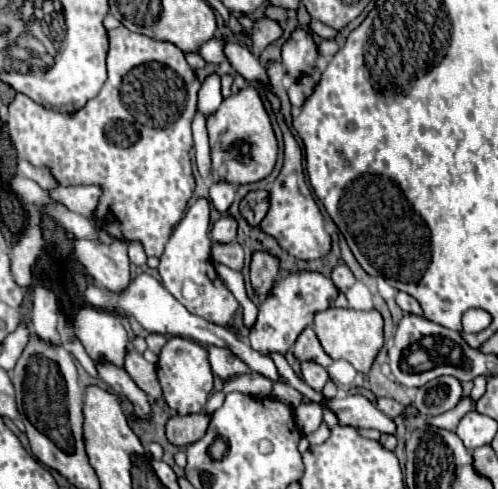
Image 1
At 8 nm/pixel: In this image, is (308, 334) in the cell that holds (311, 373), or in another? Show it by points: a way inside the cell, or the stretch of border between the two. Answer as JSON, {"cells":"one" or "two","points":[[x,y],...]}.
{"cells":"two","points":[[300,361],[312,361],[320,364],[320,366],[323,366],[327,369]]}

